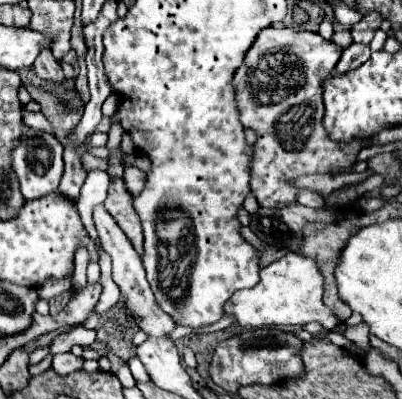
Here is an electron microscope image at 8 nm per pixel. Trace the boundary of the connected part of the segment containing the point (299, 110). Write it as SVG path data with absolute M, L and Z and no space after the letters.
M266 28L248 50L244 64L234 76L240 122L258 136L254 144L254 162L250 188L262 208L292 206L298 188L290 182L306 174L328 174L348 170L358 162L358 152L372 138L354 138L354 142L334 142L324 126L322 82L332 76L342 56L342 48L326 42L320 34L300 28Z

